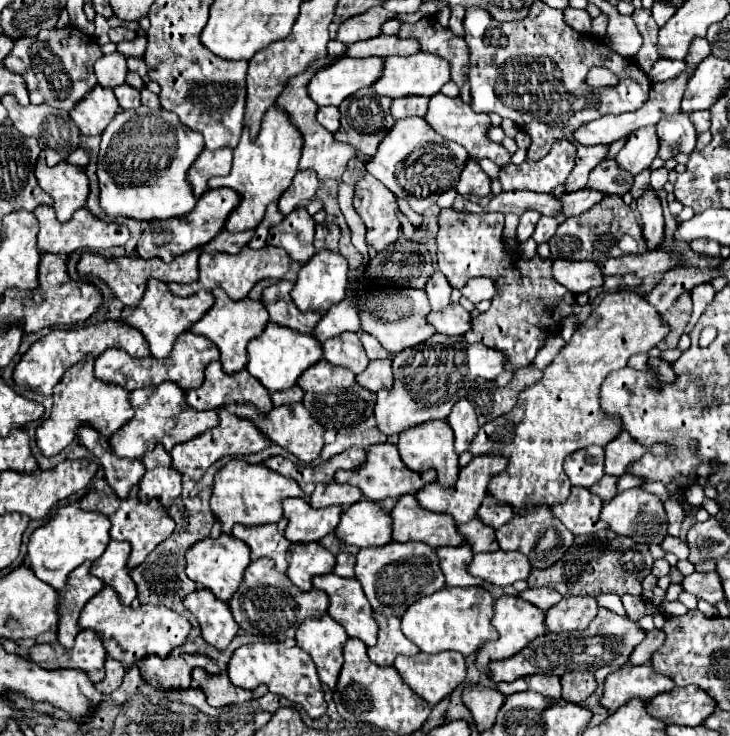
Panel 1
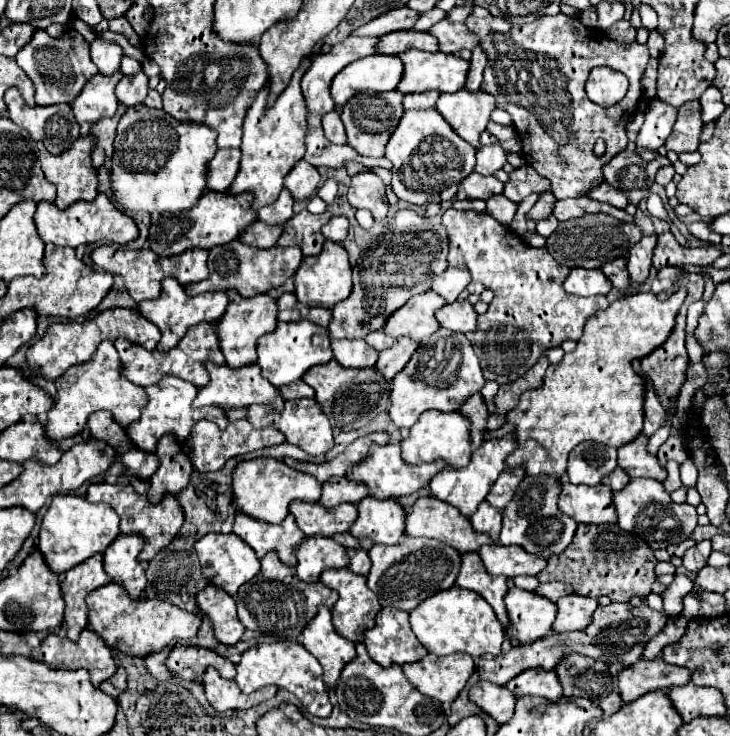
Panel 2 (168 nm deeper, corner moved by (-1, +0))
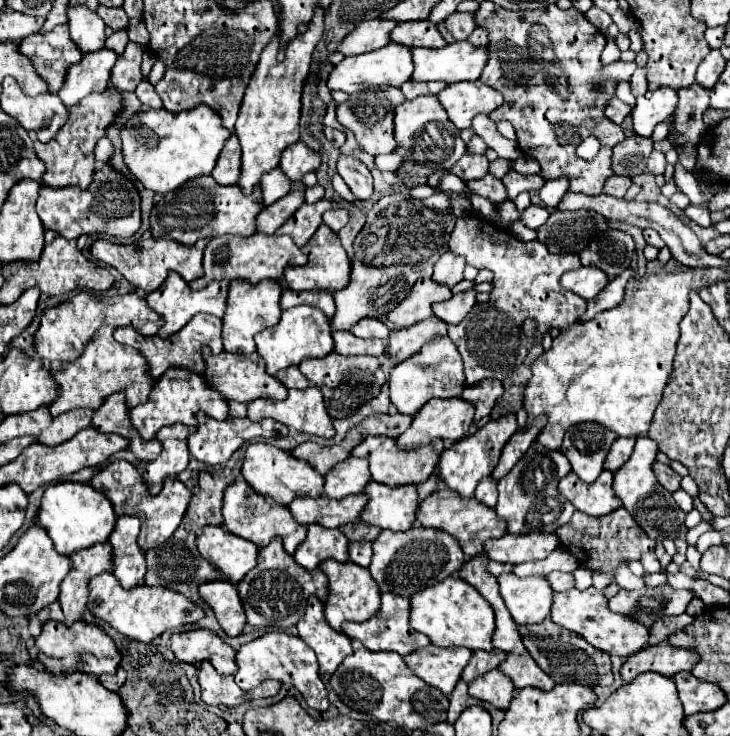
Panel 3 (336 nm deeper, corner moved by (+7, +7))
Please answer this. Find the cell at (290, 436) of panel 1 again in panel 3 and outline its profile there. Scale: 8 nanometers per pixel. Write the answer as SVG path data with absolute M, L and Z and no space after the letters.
M308 387L304 391L290 389L284 401L252 401L248 405L248 417L272 417L286 425L290 431L318 435L324 439L334 437L332 419L324 409L322 393L318 387Z

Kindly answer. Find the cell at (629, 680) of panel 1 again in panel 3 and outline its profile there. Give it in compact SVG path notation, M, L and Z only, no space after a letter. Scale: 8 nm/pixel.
M662 643L630 655L620 669L620 677L624 683L632 683L640 673L646 671L654 671L664 677L674 677L674 673L678 671L690 671L696 661L696 651Z

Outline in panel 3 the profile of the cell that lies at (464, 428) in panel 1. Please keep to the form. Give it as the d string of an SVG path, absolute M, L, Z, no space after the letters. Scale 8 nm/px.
M490 378L483 379L474 385L468 385L462 393L462 399L472 403L475 407L474 420L490 415L496 399L502 395L502 383L500 380Z

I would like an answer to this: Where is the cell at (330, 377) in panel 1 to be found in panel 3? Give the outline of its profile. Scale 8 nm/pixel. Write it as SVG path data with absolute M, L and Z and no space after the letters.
M332 351L322 359L302 361L298 369L312 385L316 385L322 391L326 411L332 419L344 419L354 415L364 403L374 399L386 383L386 377L380 369L380 361L376 357L342 357L336 351Z

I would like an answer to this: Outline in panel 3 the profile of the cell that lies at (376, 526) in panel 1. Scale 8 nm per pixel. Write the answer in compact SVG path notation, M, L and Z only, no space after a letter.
M370 481L364 493L368 495L368 503L360 513L360 521L364 525L376 525L390 531L406 531L412 527L414 513L418 509L414 485L402 485L394 489Z

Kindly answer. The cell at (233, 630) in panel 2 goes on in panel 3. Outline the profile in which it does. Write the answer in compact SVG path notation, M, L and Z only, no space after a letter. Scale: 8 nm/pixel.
M224 579L208 581L208 583L200 585L198 593L212 607L212 611L226 635L236 637L242 633L242 629L246 625L246 615L244 615L236 585L224 581Z

